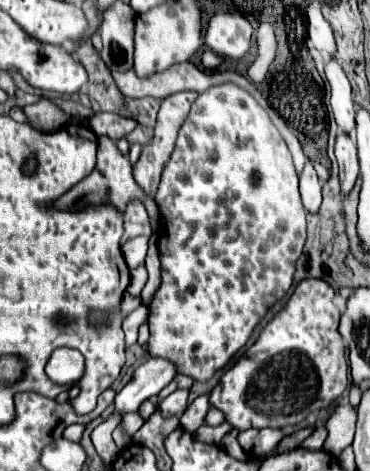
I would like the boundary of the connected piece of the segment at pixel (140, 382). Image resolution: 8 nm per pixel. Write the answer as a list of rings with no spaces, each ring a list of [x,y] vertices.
[[[148,358],[142,366],[138,366],[130,378],[130,382],[116,394],[114,412],[112,414],[128,414],[136,412],[144,400],[158,394],[172,378],[174,378],[172,362],[164,362],[162,358]]]

